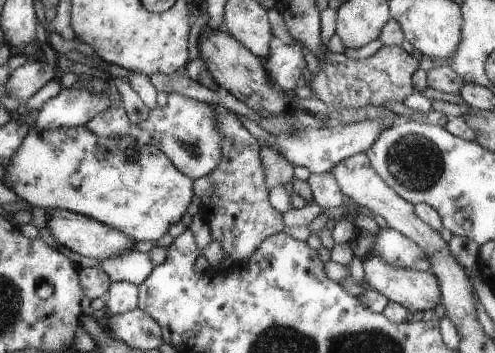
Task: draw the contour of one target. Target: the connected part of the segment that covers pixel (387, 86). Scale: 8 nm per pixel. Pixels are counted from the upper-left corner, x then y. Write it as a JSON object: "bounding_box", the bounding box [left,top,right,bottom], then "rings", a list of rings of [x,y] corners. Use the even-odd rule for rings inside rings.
{"bounding_box":[306,8,418,108],"rings":[[[332,8],[322,10],[320,40],[324,48],[324,56],[318,58],[319,70],[310,72],[310,81],[306,86],[312,93],[312,98],[334,108],[363,108],[365,106],[384,106],[388,102],[403,102],[410,94],[414,93],[412,74],[418,70],[418,60],[404,52],[402,46],[382,46],[373,56],[366,59],[352,59],[344,53],[332,52],[329,44],[332,36],[336,34],[337,14]]]}

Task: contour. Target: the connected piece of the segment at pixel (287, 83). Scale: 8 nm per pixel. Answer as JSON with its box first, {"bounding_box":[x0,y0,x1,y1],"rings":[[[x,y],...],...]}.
{"bounding_box":[266,41,306,94],"rings":[[[294,41],[292,44],[271,49],[268,54],[266,68],[268,68],[268,78],[284,90],[284,94],[293,94],[298,78],[302,76],[306,68],[304,60],[304,48],[301,42]]]}

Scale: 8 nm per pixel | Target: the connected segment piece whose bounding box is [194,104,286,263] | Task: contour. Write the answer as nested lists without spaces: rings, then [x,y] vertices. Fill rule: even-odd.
[[[213,105],[218,114],[218,130],[222,134],[222,163],[210,175],[194,182],[194,192],[202,202],[202,217],[209,226],[212,240],[219,242],[224,254],[234,262],[246,263],[266,238],[283,232],[285,221],[282,213],[270,204],[257,137],[246,128],[238,114]]]

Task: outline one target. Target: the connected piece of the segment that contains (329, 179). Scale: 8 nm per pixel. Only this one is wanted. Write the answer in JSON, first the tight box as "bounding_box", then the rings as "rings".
{"bounding_box":[307,173,343,210],"rings":[[[312,173],[307,182],[310,192],[308,198],[318,206],[322,206],[326,210],[342,206],[343,192],[339,189],[336,178],[331,173]]]}

